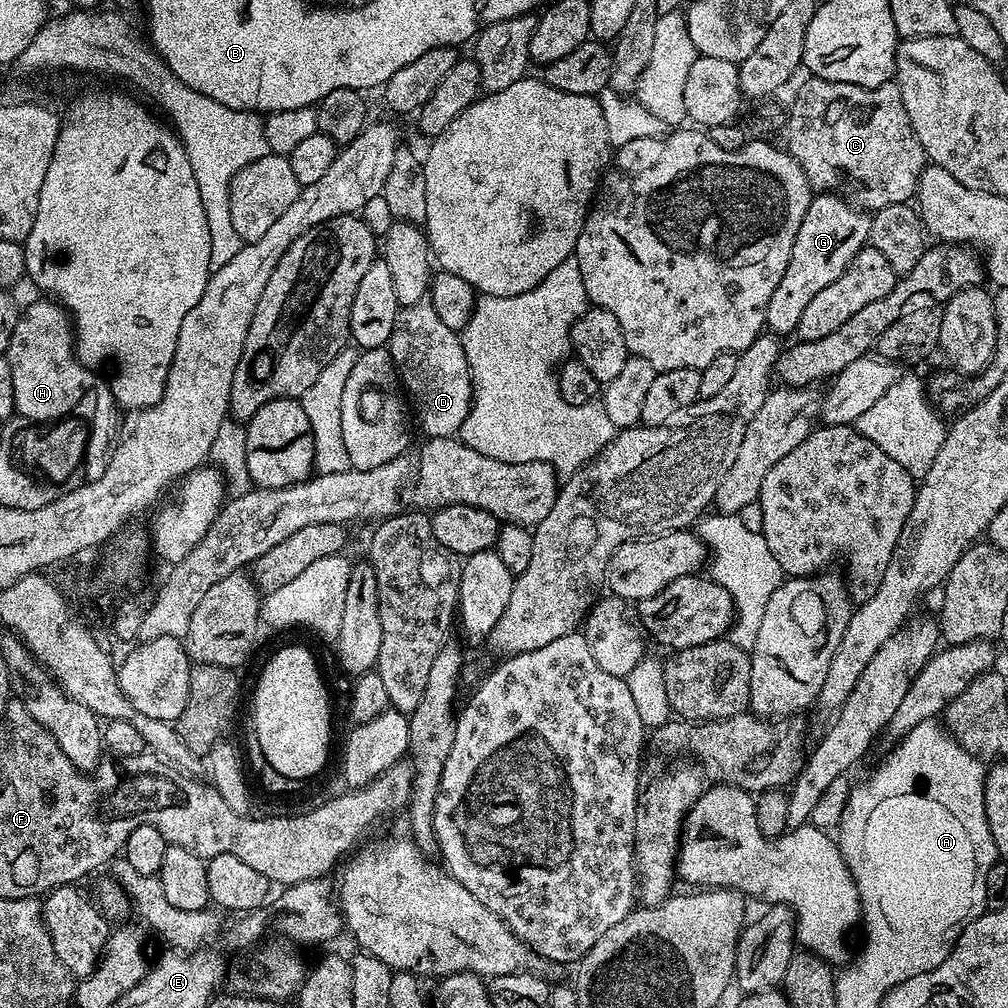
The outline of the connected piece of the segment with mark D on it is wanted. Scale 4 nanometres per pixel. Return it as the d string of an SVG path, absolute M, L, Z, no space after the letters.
M430 302L409 304L401 307L396 315L394 330L390 334L386 345L388 353L392 355L392 366L402 385L403 391L416 403L414 416L420 419L420 428L425 437L451 436L455 437L460 431L462 422L466 420L466 414L472 408L472 375L466 362L463 339L457 333L445 326L434 314L434 306Z

